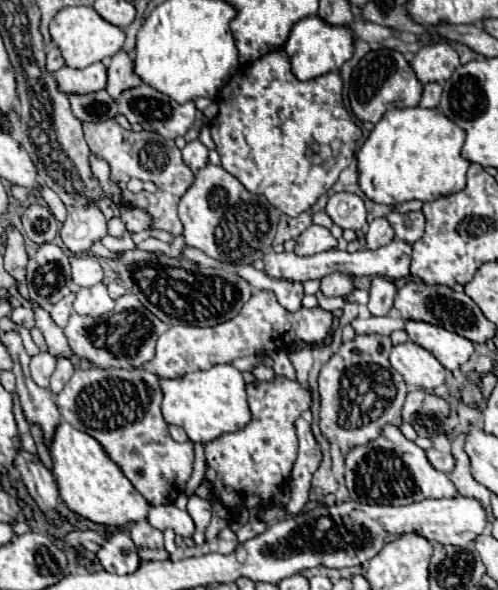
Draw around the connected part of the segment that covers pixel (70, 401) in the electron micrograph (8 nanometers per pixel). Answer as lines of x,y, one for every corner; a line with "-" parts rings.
77,368
73,378
67,382
65,390
57,394
57,406
63,420
69,422
73,428
87,432
89,436
99,440
101,446
107,450
107,454
123,468
131,484
153,506
173,504
177,500
177,496
185,490
187,480
191,478
193,460
195,460
193,442
179,444
169,436
169,430
167,430
169,424
161,414
161,400
163,400
163,392
159,386
159,376
145,368
131,368
131,370

